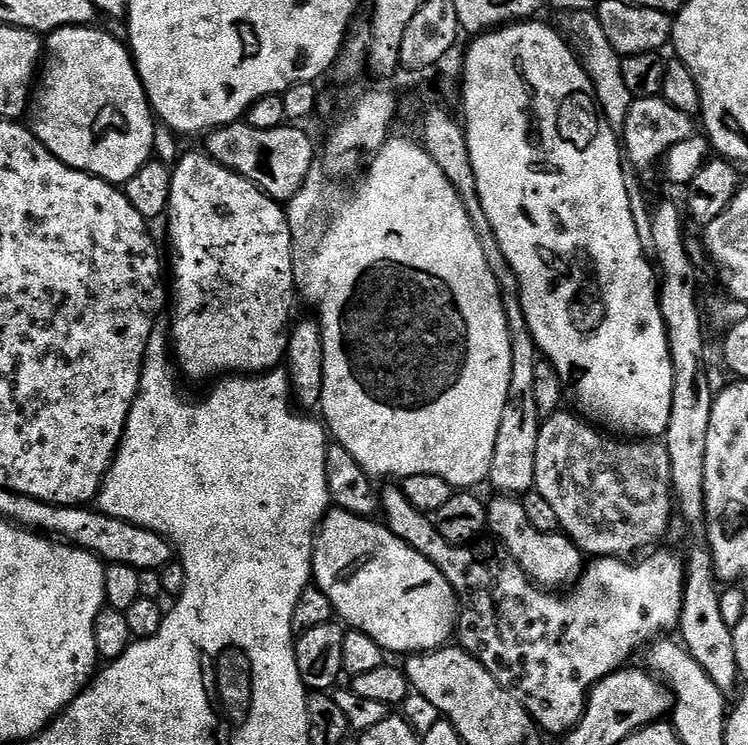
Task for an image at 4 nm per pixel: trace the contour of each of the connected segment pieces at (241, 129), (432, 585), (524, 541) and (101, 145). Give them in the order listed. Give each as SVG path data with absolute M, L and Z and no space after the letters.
M229 122L224 128L214 128L207 133L208 156L213 160L213 165L221 169L237 172L252 184L260 187L262 192L277 202L287 202L297 196L310 174L310 170L317 163L318 148L312 145L312 140L303 132L300 126L281 126L279 128L255 128L247 122Z
M333 507L329 511L328 515L324 517L324 521L320 523L320 531L316 533L316 544L312 548L312 575L314 577L315 587L321 588L326 594L326 598L330 598L330 602L336 611L336 616L349 629L361 632L362 634L370 634L370 638L374 638L374 642L378 642L378 646L382 646L385 653L404 652L403 654L423 654L445 647L451 641L448 640L451 636L453 639L454 633L458 628L458 601L456 599L456 591L450 586L450 582L442 574L442 570L438 566L434 566L434 562L430 562L430 558L426 558L418 550L414 550L409 544L402 542L402 538L394 535L388 529L387 524L383 522L377 522L375 524L376 522L375 519L367 516L359 516L358 514L350 514L346 510L338 507Z
M500 494L497 500L488 500L488 527L495 539L504 545L509 554L522 566L522 570L545 590L564 590L576 583L586 567L586 557L574 541L560 532L543 532L530 526L523 503L515 495Z
M100 26L59 28L46 40L46 55L30 108L32 133L66 166L79 172L89 172L108 184L123 186L142 166L153 159L154 134L158 127L152 105L144 93L144 84L136 70L136 62L123 39L115 40Z

